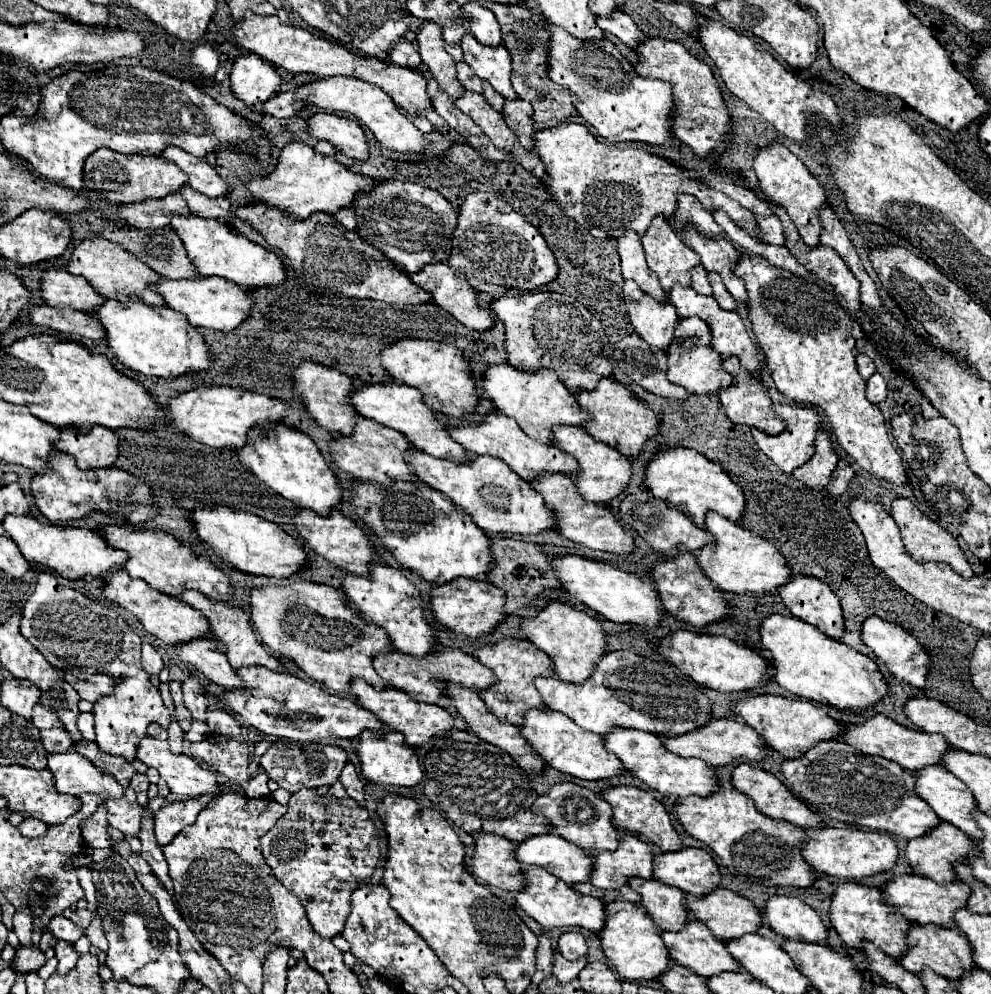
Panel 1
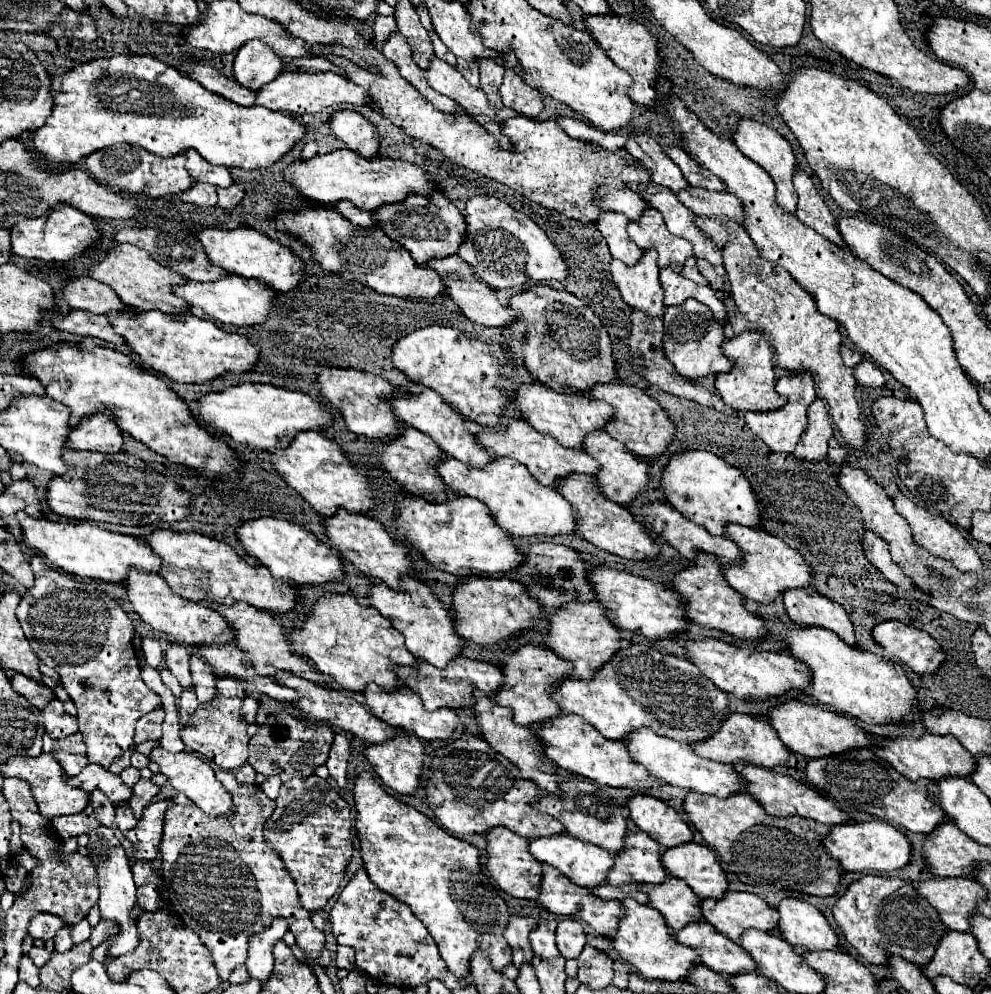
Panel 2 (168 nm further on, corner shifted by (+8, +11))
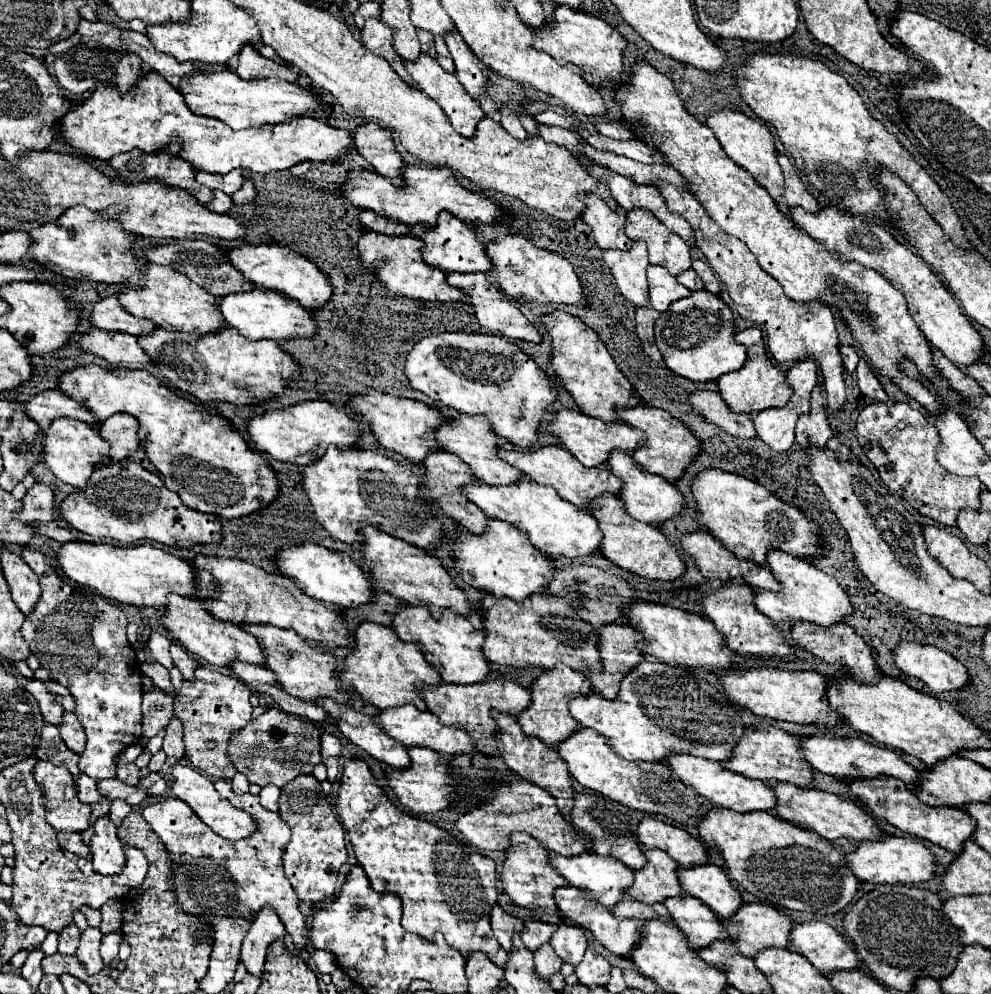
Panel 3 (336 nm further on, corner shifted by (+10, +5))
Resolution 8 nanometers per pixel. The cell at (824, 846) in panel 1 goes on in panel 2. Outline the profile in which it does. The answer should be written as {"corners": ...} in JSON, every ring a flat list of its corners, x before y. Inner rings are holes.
{"corners":[[880,819,866,821,866,823,832,825,830,833,822,839,822,845,830,853,830,857,840,861,844,871,886,873,892,869,900,869,910,861,910,843,904,837,904,833]]}

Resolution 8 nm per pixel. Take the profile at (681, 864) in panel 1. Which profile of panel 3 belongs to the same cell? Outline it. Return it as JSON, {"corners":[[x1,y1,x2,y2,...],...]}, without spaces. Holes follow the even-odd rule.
{"corners":[[710,863,690,869,680,867,678,875,686,895,706,903,718,917,728,919,728,915,734,915,742,907,740,891,730,883,720,867]]}

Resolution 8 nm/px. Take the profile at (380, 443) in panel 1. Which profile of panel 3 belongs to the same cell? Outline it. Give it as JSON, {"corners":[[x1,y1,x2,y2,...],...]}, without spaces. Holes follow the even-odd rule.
{"corners":[[432,451,426,459,424,459,424,467,422,471,426,471,426,485,424,485,424,495,430,503,436,503,446,515,450,515,454,521,458,521,464,529,468,529,470,533,474,535,482,535,484,533,484,527,488,523,488,515,472,505,472,501,462,493,462,489,468,485,468,483,474,483,476,477,472,475,470,467,462,463,460,457,448,453,448,451]]}

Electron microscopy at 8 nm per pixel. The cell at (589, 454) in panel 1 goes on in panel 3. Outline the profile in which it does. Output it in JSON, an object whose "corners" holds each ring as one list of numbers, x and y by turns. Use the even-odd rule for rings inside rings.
{"corners":[[612,451,610,459,608,459,608,467,624,483,624,491,620,493,620,499,624,501,628,515,632,515,638,521,650,523,650,525,656,525,656,523,662,523,662,521,668,521,668,519,674,519,680,515,680,511,684,507,684,495,676,489,674,483,666,481,664,477,644,471,626,451]]}

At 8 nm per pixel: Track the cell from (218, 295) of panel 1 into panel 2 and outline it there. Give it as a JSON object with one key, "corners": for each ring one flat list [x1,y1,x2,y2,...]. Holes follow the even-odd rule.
{"corners":[[226,275,226,277,222,277,218,281,210,281,210,283,186,281,186,283,174,287,174,295,184,299,194,311,202,311,204,317,214,319,218,323,226,323,226,325,236,325,236,327,250,327,250,325,262,323,274,301,272,287,268,287,262,281,246,279,240,275]]}

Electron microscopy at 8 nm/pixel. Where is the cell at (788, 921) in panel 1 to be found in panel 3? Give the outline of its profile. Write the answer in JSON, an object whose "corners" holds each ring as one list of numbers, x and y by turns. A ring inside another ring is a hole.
{"corners":[[802,923,792,929,790,949,804,955,820,973,858,969,858,955,850,943,826,923]]}

